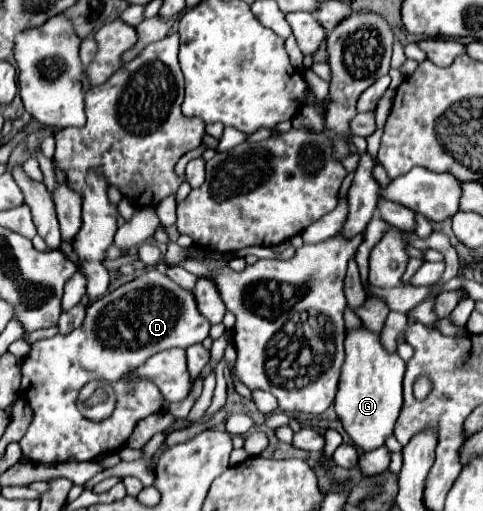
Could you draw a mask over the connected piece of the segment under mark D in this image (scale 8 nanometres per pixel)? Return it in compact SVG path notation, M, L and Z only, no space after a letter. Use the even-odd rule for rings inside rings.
M148 266L138 278L120 286L118 290L98 298L94 304L88 306L84 324L80 328L72 330L68 336L56 334L48 340L34 342L28 358L22 360L22 382L28 382L28 388L22 394L34 410L34 420L28 432L24 434L24 438L20 440L22 454L32 462L42 462L42 464L60 464L70 460L90 462L90 460L96 460L98 456L114 454L126 444L134 426L140 420L144 420L150 414L166 410L166 400L156 388L156 384L148 378L130 380L128 378L130 372L140 368L150 356L162 350L188 348L192 344L202 342L208 336L208 332L210 332L210 322L204 320L204 316L200 316L194 294L174 284L166 274L160 274L154 266ZM94 380L108 382L116 394L114 412L100 422L92 422L84 418L84 414L76 406L76 398L80 390Z

